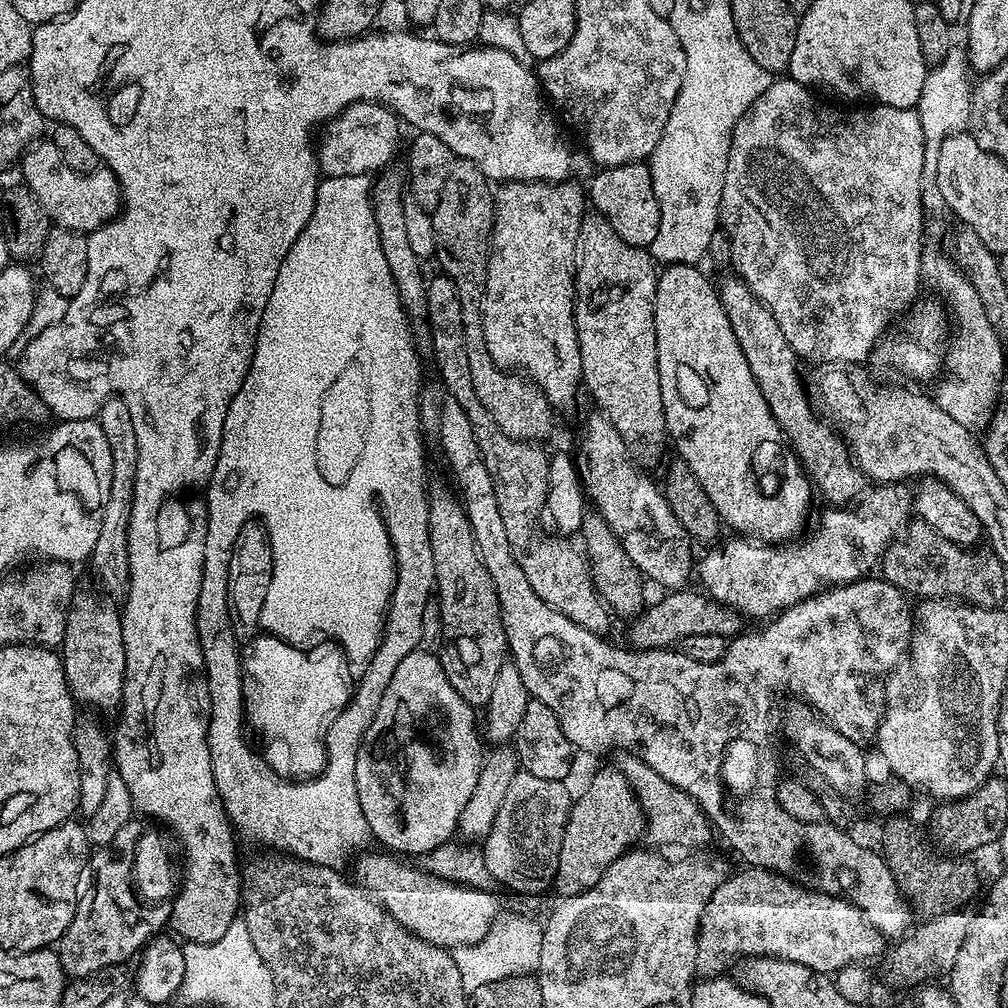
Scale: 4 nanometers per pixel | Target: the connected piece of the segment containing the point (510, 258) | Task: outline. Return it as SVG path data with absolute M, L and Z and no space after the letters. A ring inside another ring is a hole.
M510 180L495 189L496 217L482 301L484 345L490 358L500 368L523 373L543 390L556 410L575 406L584 378L576 333L576 266L580 227L586 215L586 192L572 183L576 182Z

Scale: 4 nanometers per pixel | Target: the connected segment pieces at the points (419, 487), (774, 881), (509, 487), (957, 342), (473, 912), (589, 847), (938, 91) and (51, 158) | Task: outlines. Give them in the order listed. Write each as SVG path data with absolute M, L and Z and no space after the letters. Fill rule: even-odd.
M371 175L367 176L329 176L321 179L320 184L316 187L316 201L314 202L314 214L310 218L310 222L302 230L302 234L294 242L294 246L290 246L290 250L286 254L286 258L282 262L282 266L278 270L278 278L274 282L274 290L270 290L270 302L266 302L266 310L260 319L260 329L256 335L256 349L252 355L250 362L250 370L246 374L246 378L242 382L242 386L238 390L238 394L234 394L234 398L230 402L230 406L226 410L226 422L222 430L222 446L220 453L216 459L214 466L214 474L210 478L206 489L206 503L208 506L208 533L206 534L206 559L204 561L204 577L202 578L202 590L200 591L200 601L196 610L196 629L200 635L200 645L202 646L202 654L204 655L204 671L208 673L208 689L210 690L210 702L212 703L212 713L210 714L210 726L208 727L208 745L210 746L210 758L214 758L214 748L222 748L222 756L226 756L226 760L254 760L254 778L264 778L264 792L276 792L276 796L280 796L280 792L284 792L284 796L280 796L280 800L252 800L252 796L236 796L236 792L232 792L232 796L223 796L224 810L228 814L229 820L237 829L240 828L252 840L257 840L260 844L265 844L265 849L275 850L280 854L287 854L298 860L307 860L310 864L324 864L327 868L336 868L340 866L347 856L355 857L367 844L370 844L370 833L368 823L366 822L366 814L362 814L362 806L358 802L358 786L354 778L354 766L358 758L358 750L362 738L366 734L366 730L370 726L370 722L376 713L378 702L382 698L382 694L386 690L386 686L390 682L390 678L394 674L395 668L398 667L398 662L402 662L402 658L406 658L406 654L417 651L421 647L420 639L422 638L422 612L426 604L430 601L430 597L434 592L436 583L436 575L434 574L434 554L430 550L430 530L428 529L428 497L429 493L424 492L424 444L420 441L420 432L422 433L422 425L420 423L420 394L422 391L422 383L420 384L420 360L416 357L418 351L417 345L414 343L414 337L410 327L410 321L407 314L404 313L402 302L398 298L398 290L394 278L390 274L390 266L386 266L386 254L382 254L382 242L378 238L378 222L374 218L374 210L372 209L372 185L374 183ZM224 572L276 572L276 580L280 580L280 584L272 584L272 588L276 588L276 592L280 592L280 596L276 596L276 600L280 600L280 604L276 604L276 608L280 608L280 616L276 616L276 624L280 624L280 620L284 620L284 624L288 624L288 636L292 636L292 632L300 632L300 640L304 640L304 636L312 636L312 624L316 624L316 628L324 628L324 632L332 632L332 636L338 638L340 649L344 652L344 657L353 669L360 668L372 656L372 661L368 664L368 669L360 676L360 685L355 685L351 695L351 700L343 711L337 714L337 718L327 730L328 746L326 749L326 757L328 756L328 765L324 768L324 774L317 780L309 779L305 782L293 783L291 780L285 780L271 768L259 751L251 743L244 741L244 732L240 729L240 723L244 724L246 717L244 715L244 705L246 703L246 691L241 684L241 657L242 648L238 643L237 638L228 632L228 600L224 600L224 592L228 592L228 588L224 588ZM296 588L300 588L300 604L296 604L296 600L292 600L292 604L284 604L284 596L296 596Z
M748 866L743 870L745 872L733 871L725 878L706 904L698 934L697 977L715 978L727 973L737 960L746 956L777 956L815 972L835 974L840 968L868 962L866 960L871 956L879 957L885 951L886 938L880 929L873 926L868 917L843 896L803 887L764 868Z
M443 274L431 277L428 280L426 302L430 349L436 355L436 368L448 390L447 395L462 406L466 418L470 420L470 426L474 426L478 450L482 450L486 470L490 470L490 478L494 482L494 498L498 498L498 511L502 513L502 523L506 525L510 550L514 550L514 562L522 566L522 574L526 574L530 586L534 586L534 594L538 594L542 602L566 614L571 620L578 622L578 626L597 634L603 633L610 612L593 585L585 553L568 541L571 539L561 538L556 534L543 536L535 528L536 519L542 516L548 502L549 453L544 453L539 443L510 438L500 429L498 422L490 418L486 406L478 402L464 349L464 329L458 326L460 295L454 282Z
M925 255L922 260L923 279L927 283L929 280L938 291L948 295L948 308L956 323L952 345L949 348L947 345L942 356L944 377L934 391L934 399L938 406L942 406L942 410L946 410L946 414L950 414L950 418L954 418L954 422L973 430L984 430L992 422L997 407L996 395L1000 392L1000 379L1004 376L1004 348L1000 342L1002 336L990 326L990 318L986 318L986 306L982 306L978 290L970 286L960 269L945 256Z
M392 854L384 855L388 856L361 855L355 861L355 879L405 930L413 932L418 938L449 950L477 944L501 915L500 900L492 890L453 884L451 880L433 876L423 867L415 868L412 865L415 863L405 862Z
M615 767L608 768L605 772L600 772L584 788L581 796L577 795L572 801L572 809L568 811L568 821L566 830L562 838L562 850L558 854L558 866L556 867L556 878L554 881L555 891L560 891L561 897L567 898L576 896L580 892L585 892L590 886L606 874L606 870L611 864L624 855L633 847L632 844L636 839L643 837L646 832L646 821L644 812L640 809L640 804L632 792L631 786L628 785L628 779L623 772Z
M953 46L942 62L933 65L922 84L917 112L922 123L924 144L936 144L939 148L948 136L965 132L971 127L972 118L972 71L967 51Z
M44 138L33 144L24 153L18 168L24 171L23 183L32 191L34 198L42 202L53 225L87 234L109 224L122 211L120 183L115 174L103 166L92 172L70 170L58 146L53 144L51 139Z

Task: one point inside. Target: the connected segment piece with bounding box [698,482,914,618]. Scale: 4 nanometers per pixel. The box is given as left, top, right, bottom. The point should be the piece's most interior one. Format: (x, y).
(755, 578)

